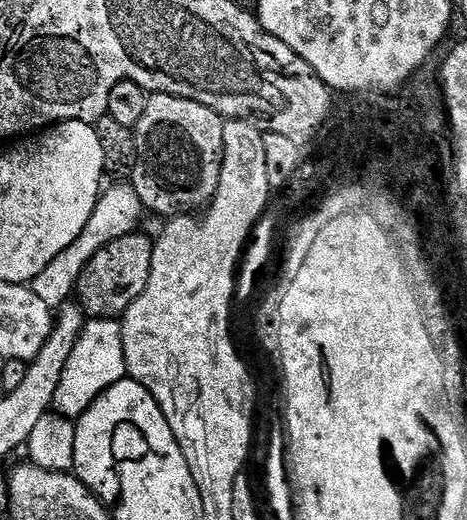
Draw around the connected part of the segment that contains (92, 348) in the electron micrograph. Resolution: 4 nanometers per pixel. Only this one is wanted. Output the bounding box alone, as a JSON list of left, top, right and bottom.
[52,319,127,419]

